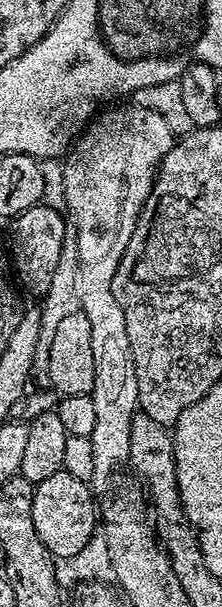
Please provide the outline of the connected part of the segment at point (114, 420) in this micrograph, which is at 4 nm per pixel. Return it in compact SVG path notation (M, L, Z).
M114 107L96 114L62 160L66 214L73 224L79 254L79 309L89 317L93 329L95 380L90 395L97 426L91 434L94 461L91 483L96 488L105 486L114 477L115 470L128 460L131 422L139 411L133 349L129 345L129 332L125 330L125 313L115 300L112 283L121 257L133 237L139 214L155 184L159 164L177 142L176 136L171 136L166 117L158 115L153 108Z

